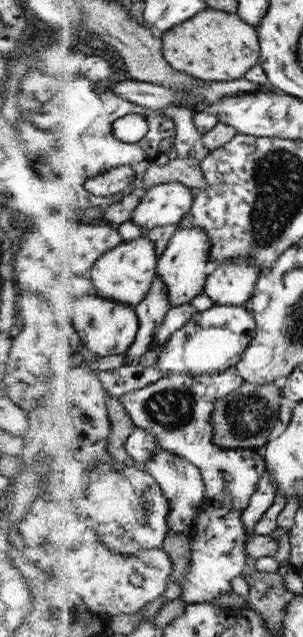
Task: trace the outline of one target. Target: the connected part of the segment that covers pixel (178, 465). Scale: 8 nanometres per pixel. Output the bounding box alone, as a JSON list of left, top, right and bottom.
[141,446,207,538]

